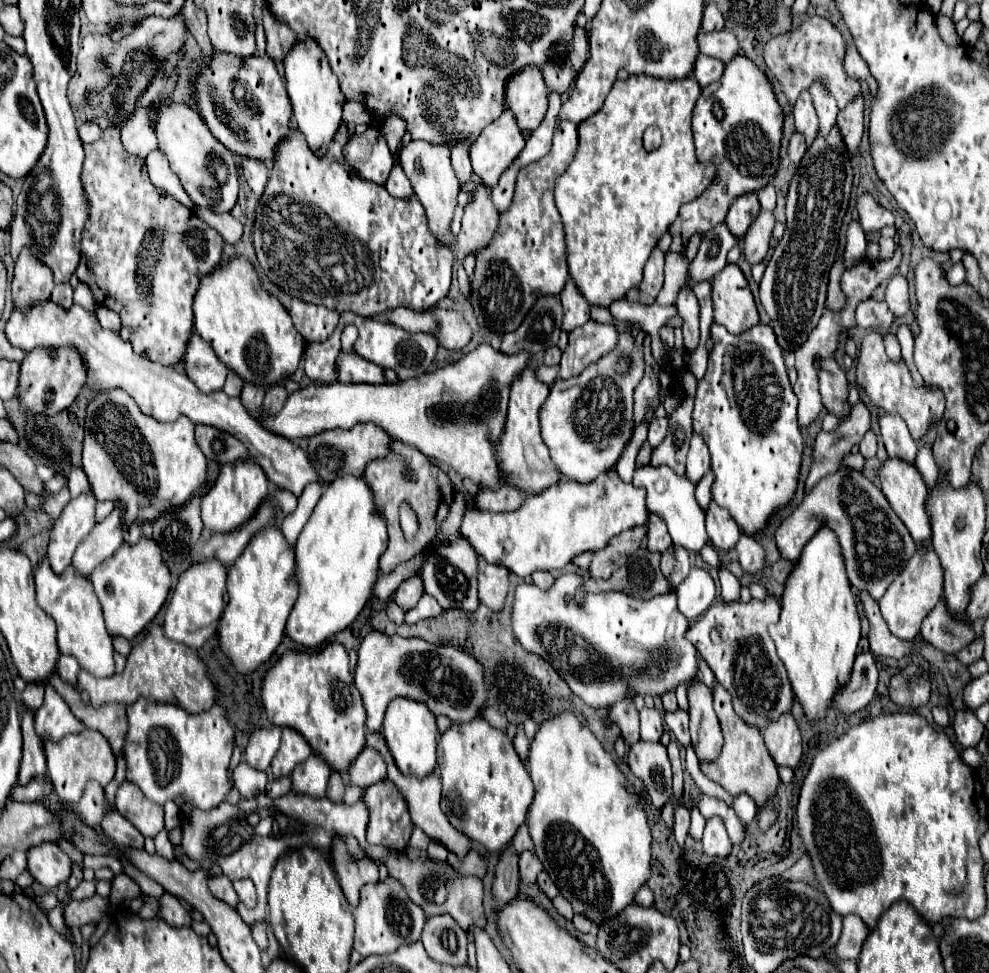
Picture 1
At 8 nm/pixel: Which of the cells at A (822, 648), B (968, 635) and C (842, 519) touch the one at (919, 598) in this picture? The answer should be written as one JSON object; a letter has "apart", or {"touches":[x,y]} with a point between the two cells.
{"A":"apart","B":{"touches":[929,613]},"C":{"touches":[900,574]}}

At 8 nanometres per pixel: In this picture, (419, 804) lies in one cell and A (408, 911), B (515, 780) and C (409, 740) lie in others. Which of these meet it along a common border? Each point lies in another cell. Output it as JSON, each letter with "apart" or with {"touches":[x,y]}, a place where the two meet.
{"A":"apart","B":{"touches":[444,812]},"C":{"touches":[396,762]}}

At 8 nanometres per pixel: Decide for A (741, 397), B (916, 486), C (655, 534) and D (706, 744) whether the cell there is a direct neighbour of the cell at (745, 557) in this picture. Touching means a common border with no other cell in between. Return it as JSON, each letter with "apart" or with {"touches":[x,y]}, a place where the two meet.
{"A":{"touches":[747,532]},"B":"apart","C":"apart","D":"apart"}

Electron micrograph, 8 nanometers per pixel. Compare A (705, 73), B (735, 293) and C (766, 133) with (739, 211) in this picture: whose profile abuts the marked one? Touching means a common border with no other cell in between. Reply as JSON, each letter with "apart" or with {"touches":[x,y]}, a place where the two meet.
{"A":"apart","B":"apart","C":{"touches":[735,199]}}

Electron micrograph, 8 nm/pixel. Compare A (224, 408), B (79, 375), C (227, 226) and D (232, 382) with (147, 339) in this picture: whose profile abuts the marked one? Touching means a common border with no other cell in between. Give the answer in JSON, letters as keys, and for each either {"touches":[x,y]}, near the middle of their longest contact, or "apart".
{"A":{"touches":[160,362]},"B":"apart","C":{"touches":[208,225]},"D":"apart"}

